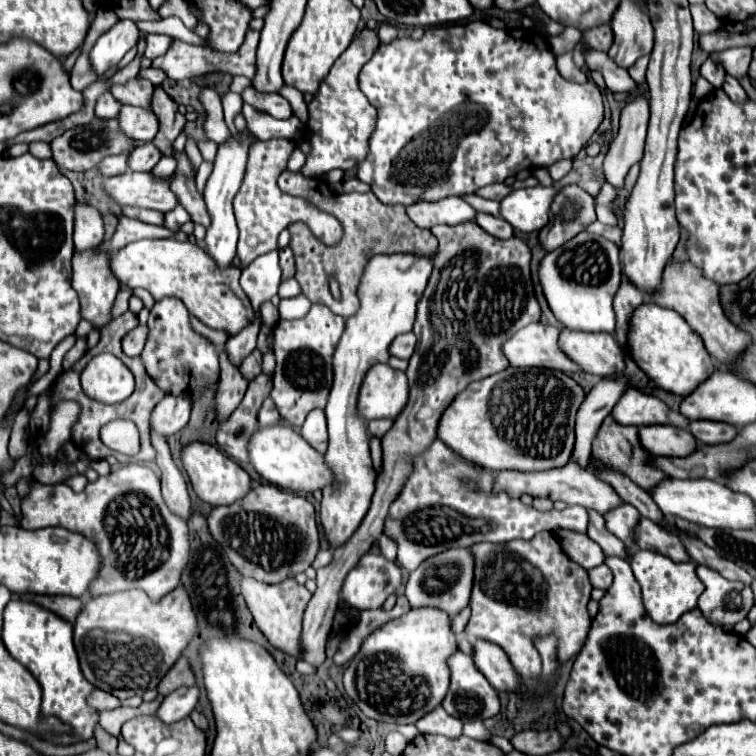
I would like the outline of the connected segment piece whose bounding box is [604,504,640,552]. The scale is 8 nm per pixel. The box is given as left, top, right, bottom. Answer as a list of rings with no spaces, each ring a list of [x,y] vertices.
[[[624,504],[624,506],[618,506],[616,510],[610,510],[606,516],[604,516],[604,522],[606,522],[606,530],[612,532],[614,536],[618,536],[620,540],[626,542],[628,550],[632,552],[634,548],[634,540],[632,540],[632,532],[634,532],[634,526],[638,524],[638,510],[630,504]]]

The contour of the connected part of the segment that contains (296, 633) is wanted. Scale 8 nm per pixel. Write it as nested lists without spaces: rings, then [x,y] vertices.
[[[244,578],[242,580],[242,594],[246,598],[246,604],[248,604],[252,616],[254,616],[256,626],[262,630],[262,634],[268,638],[268,642],[274,648],[278,648],[294,658],[300,658],[302,614],[304,614],[308,600],[312,598],[308,588],[298,584],[294,578],[286,578],[280,584],[264,584],[254,578]]]

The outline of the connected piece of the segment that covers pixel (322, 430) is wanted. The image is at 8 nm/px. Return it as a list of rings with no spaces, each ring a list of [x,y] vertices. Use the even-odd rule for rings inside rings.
[[[316,408],[308,414],[300,434],[304,436],[304,440],[310,442],[312,448],[316,448],[318,452],[324,454],[324,450],[328,448],[328,432],[326,432],[326,416],[324,410]]]

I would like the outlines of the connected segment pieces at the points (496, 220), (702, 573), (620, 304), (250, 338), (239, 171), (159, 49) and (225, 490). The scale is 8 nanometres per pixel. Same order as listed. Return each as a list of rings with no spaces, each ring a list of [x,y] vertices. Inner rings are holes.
[[[478,214],[476,222],[480,228],[484,228],[488,234],[492,234],[494,238],[510,238],[514,236],[514,228],[500,216],[490,216],[490,214]]]
[[[698,566],[698,576],[704,582],[706,590],[698,598],[698,608],[702,610],[704,618],[716,626],[736,624],[744,620],[754,606],[754,594],[750,586],[744,586],[742,582],[726,580],[722,574]],[[734,590],[736,590],[736,602],[734,602]]]
[[[624,278],[620,284],[620,290],[616,292],[616,298],[614,298],[614,312],[616,312],[614,338],[622,348],[626,348],[626,330],[628,330],[630,316],[644,300],[646,300],[646,294],[640,294],[640,290],[636,290],[636,286],[632,286]]]
[[[258,318],[248,326],[244,328],[242,332],[238,332],[236,336],[228,338],[224,350],[228,350],[228,358],[232,358],[232,364],[236,368],[240,368],[240,362],[256,348],[256,336],[258,336]]]
[[[246,128],[244,132],[238,134],[238,138],[230,136],[226,144],[220,144],[218,154],[216,154],[216,162],[214,162],[214,170],[206,182],[204,200],[208,206],[210,218],[212,218],[212,224],[206,230],[206,250],[218,262],[218,266],[232,264],[232,258],[236,256],[238,228],[236,228],[236,220],[234,220],[234,212],[232,212],[232,198],[240,190],[240,182],[244,180],[244,166],[248,162],[248,150],[256,140],[258,138]]]
[[[148,34],[146,40],[148,40],[148,46],[146,46],[144,56],[150,58],[150,60],[154,60],[156,56],[162,56],[172,42],[172,38],[166,36],[166,34]]]
[[[188,442],[182,448],[182,464],[184,464],[184,470],[190,478],[190,484],[196,492],[196,496],[200,500],[208,502],[210,506],[234,504],[236,500],[246,496],[248,490],[252,488],[252,480],[250,480],[248,472],[242,466],[238,466],[236,462],[232,462],[232,458],[228,458],[216,446],[210,446],[204,442]]]

